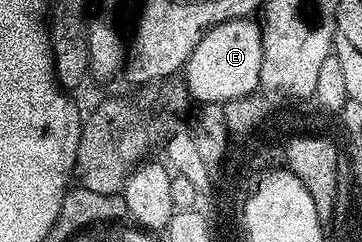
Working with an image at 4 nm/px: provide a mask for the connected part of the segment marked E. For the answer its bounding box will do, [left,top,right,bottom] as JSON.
[182,18,264,105]

